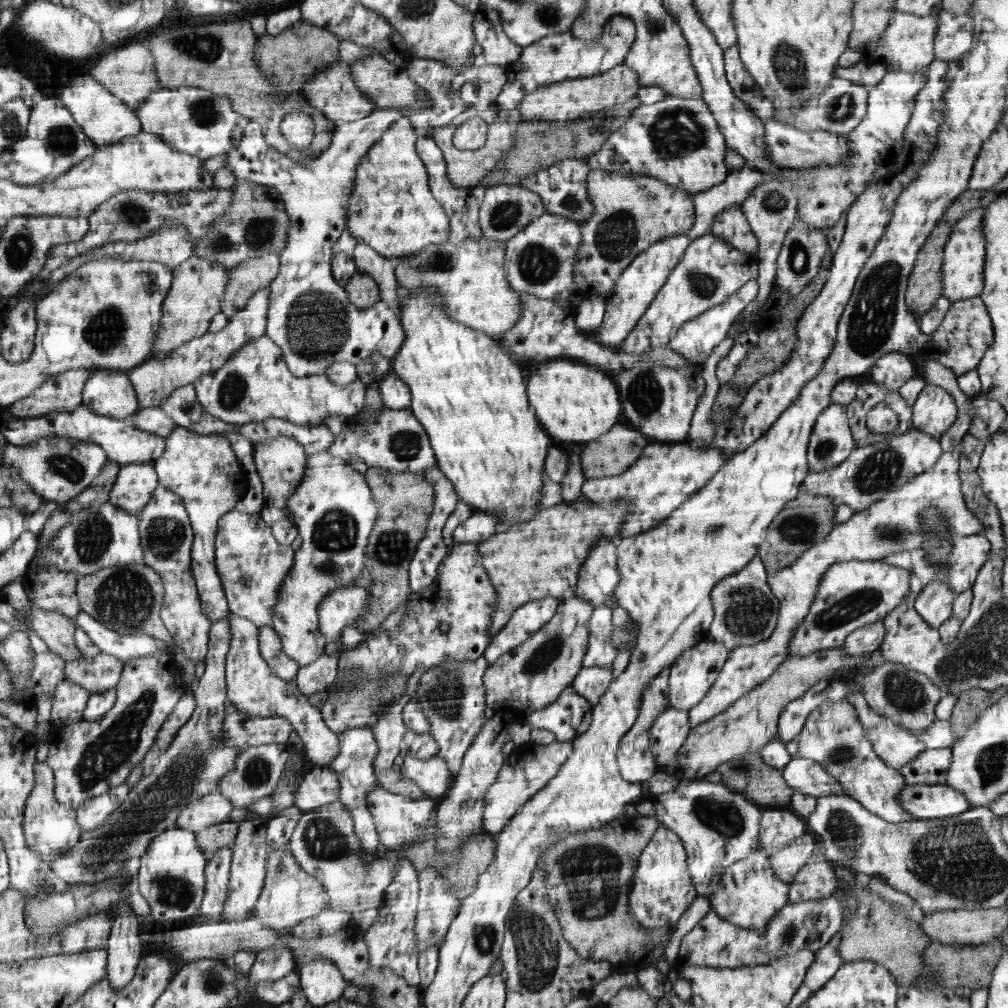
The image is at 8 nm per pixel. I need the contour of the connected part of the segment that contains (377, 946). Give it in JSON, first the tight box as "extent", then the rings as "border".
{"extent":[363,859,419,987],"border":[[[404,859],[399,862],[399,871],[394,877],[394,882],[387,888],[383,896],[383,903],[378,909],[378,917],[371,925],[370,930],[363,934],[364,941],[368,943],[368,963],[377,968],[389,968],[400,978],[413,987],[419,984],[418,939],[416,939],[414,926],[416,926],[416,912],[419,899],[419,876],[413,862]]]}

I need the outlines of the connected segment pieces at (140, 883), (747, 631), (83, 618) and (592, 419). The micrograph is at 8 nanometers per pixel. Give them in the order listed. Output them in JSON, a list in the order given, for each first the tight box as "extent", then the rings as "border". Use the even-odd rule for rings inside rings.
[{"extent":[135,826,206,923],"border":[[[174,826],[152,840],[146,854],[140,856],[135,887],[150,906],[150,920],[157,923],[186,919],[200,913],[204,896],[206,856],[198,848],[198,837],[191,830]]]},{"extent":[709,555,780,650],"border":[[[756,555],[740,572],[724,577],[712,589],[711,601],[715,616],[709,628],[709,636],[722,643],[726,650],[757,644],[775,631],[780,603],[770,590],[767,575],[762,559]]]},{"extent":[74,610,169,663],"border":[[[81,610],[74,618],[75,626],[83,628],[90,640],[100,647],[101,652],[115,656],[124,663],[149,656],[157,650],[169,650],[163,641],[150,635],[133,634],[124,635],[113,631],[107,625],[100,624],[95,617]]]},{"extent":[527,359,622,445],"border":[[[554,359],[543,363],[536,362],[529,368],[527,394],[531,409],[535,410],[540,424],[548,430],[548,435],[556,443],[586,445],[604,436],[612,426],[619,424],[622,404],[617,384],[609,373],[594,370],[591,365],[573,359]]]}]

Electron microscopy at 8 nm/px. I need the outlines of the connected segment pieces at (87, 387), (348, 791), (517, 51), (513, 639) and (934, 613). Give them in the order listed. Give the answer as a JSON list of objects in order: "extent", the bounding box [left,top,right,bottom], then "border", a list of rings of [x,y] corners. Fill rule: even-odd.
[{"extent":[81,368,143,420],"border":[[[95,368],[85,380],[81,406],[116,420],[134,418],[143,410],[130,377],[102,368]]]},{"extent":[328,728,381,863],"border":[[[349,728],[339,736],[339,753],[329,764],[328,768],[337,772],[342,785],[339,800],[354,817],[355,833],[359,843],[364,847],[365,863],[375,861],[375,852],[381,847],[378,830],[375,828],[375,819],[370,806],[367,804],[367,794],[379,785],[378,776],[374,769],[375,758],[379,754],[379,743],[375,733],[370,728]]]},{"extent":[474,5,523,67],"border":[[[482,5],[474,17],[475,37],[483,50],[481,62],[508,67],[520,58],[523,47],[507,37],[497,10]]]},{"extent":[483,596,564,664],"border":[[[546,596],[516,610],[507,626],[495,634],[490,646],[483,652],[487,663],[494,664],[503,654],[530,638],[553,617],[562,600],[564,597]]]},{"extent":[915,578,955,629],"border":[[[937,578],[935,582],[924,584],[923,591],[916,596],[915,609],[930,628],[938,629],[951,617],[955,598],[945,579]]]}]

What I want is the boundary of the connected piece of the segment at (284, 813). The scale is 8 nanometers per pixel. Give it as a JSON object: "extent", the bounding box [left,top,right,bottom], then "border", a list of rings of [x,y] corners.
{"extent":[266,806,303,851],"border":[[[292,806],[281,810],[276,817],[266,822],[267,843],[270,845],[270,851],[288,846],[303,813],[298,807]]]}

